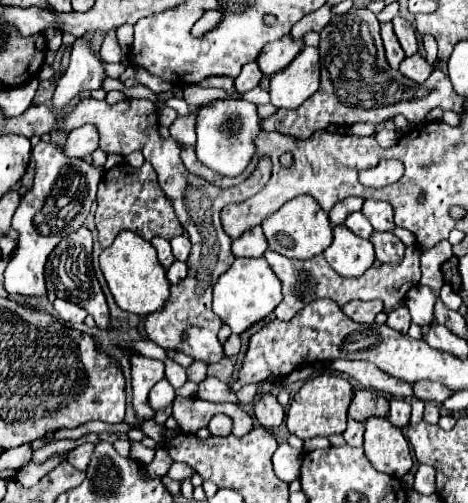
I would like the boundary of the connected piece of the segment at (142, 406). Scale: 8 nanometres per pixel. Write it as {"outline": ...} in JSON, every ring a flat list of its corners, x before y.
{"outline":[[139,353,131,355,131,385,133,385,133,409,139,421,149,421,155,411,149,405,151,387,165,377,165,363,157,359,143,357]]}

